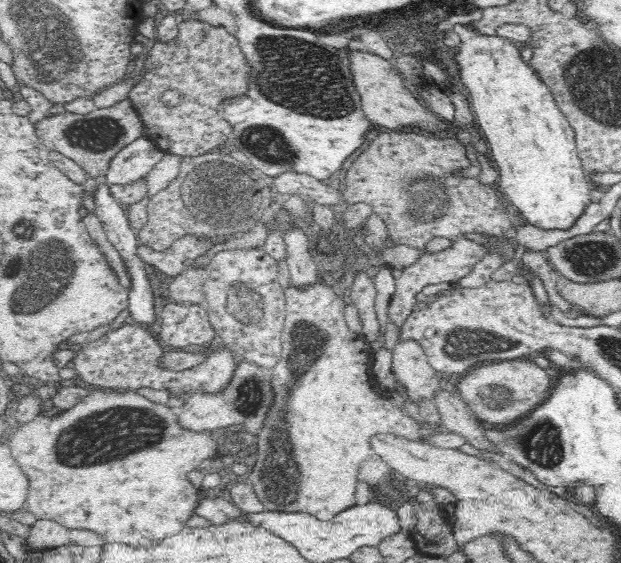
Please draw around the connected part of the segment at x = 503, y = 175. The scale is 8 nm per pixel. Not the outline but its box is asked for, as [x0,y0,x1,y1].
[452,24,594,230]

